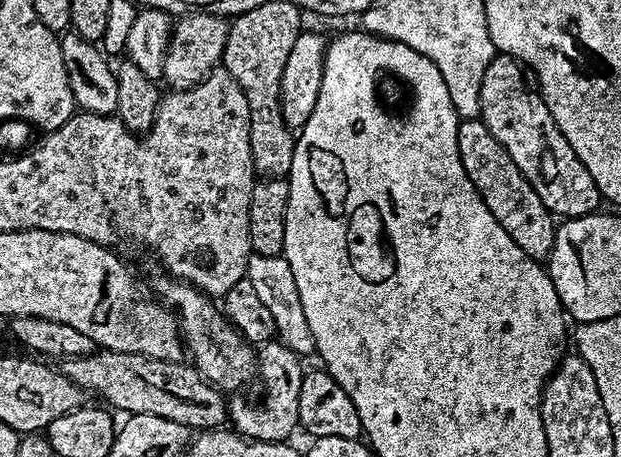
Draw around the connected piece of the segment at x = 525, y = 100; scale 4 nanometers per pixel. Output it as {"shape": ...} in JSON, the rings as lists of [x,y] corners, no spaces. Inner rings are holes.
{"shape":[[[495,55],[492,63],[488,63],[488,71],[484,71],[484,83],[480,87],[480,103],[482,104],[480,120],[500,141],[505,151],[508,151],[513,162],[524,175],[524,179],[532,183],[536,195],[540,195],[544,207],[548,207],[550,214],[569,219],[595,212],[599,208],[600,194],[592,175],[588,175],[588,167],[580,163],[576,151],[572,151],[568,139],[564,139],[560,127],[556,127],[556,119],[552,119],[552,111],[548,111],[541,92],[534,90],[533,93],[525,76],[527,77],[527,74],[523,66],[514,57]]]}

